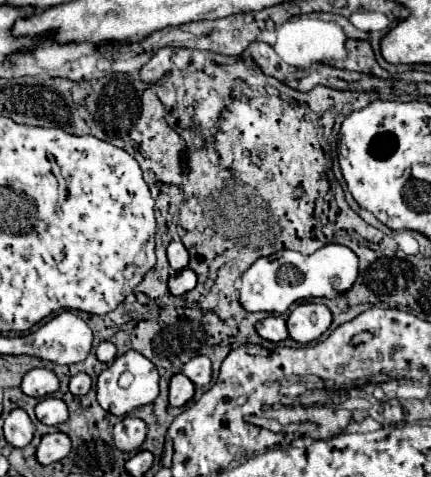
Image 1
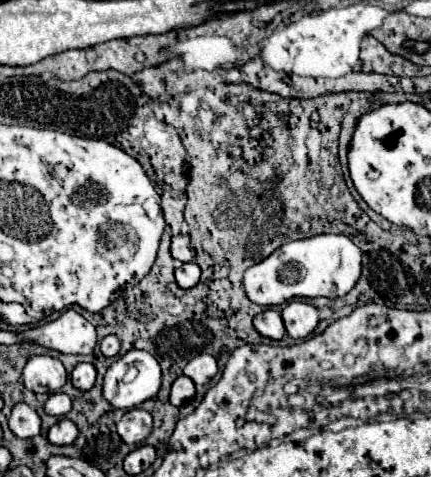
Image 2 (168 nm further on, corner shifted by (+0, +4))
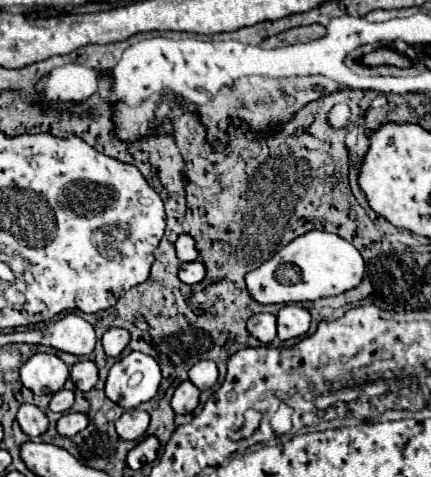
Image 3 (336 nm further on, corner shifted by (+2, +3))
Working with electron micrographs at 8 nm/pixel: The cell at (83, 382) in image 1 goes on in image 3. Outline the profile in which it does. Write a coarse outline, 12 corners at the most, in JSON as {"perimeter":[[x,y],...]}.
{"perimeter":[[81,360],[71,368],[73,384],[89,392],[97,384],[97,366]]}

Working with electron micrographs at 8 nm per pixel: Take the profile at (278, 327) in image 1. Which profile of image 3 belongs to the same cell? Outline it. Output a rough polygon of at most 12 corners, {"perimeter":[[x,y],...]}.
{"perimeter":[[255,314],[247,320],[247,330],[263,344],[277,336],[273,314]]}

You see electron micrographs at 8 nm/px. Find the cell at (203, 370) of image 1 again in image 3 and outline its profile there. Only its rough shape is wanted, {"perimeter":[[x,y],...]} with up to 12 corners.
{"perimeter":[[211,360],[197,362],[189,380],[199,390],[217,382],[217,366]]}

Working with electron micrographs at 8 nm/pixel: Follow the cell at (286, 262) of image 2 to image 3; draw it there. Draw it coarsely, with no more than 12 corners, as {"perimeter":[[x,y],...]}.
{"perimeter":[[325,230],[291,240],[249,272],[259,304],[359,286],[365,262]]}

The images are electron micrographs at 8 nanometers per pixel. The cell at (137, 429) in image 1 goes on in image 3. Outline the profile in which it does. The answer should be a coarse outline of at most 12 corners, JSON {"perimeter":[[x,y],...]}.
{"perimeter":[[129,410],[115,422],[123,440],[139,440],[149,414]]}

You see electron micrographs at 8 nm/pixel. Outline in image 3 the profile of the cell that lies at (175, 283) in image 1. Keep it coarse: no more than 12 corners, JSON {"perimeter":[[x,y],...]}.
{"perimeter":[[201,260],[181,264],[179,278],[197,284],[205,278]]}

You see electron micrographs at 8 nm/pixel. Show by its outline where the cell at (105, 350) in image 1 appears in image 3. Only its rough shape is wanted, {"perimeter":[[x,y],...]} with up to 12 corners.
{"perimeter":[[109,328],[103,334],[107,356],[117,358],[127,344],[125,328]]}

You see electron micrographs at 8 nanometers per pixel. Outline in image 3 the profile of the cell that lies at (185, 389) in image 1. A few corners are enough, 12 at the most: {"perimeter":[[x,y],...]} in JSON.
{"perimeter":[[181,382],[171,400],[175,414],[191,414],[201,392]]}

